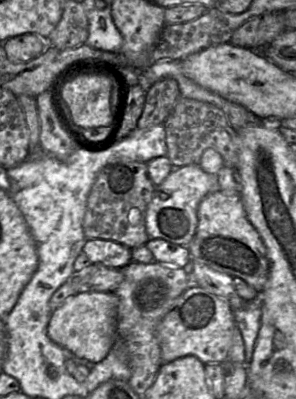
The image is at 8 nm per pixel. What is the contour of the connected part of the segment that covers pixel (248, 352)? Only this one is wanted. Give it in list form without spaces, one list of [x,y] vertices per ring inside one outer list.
[[[260,296],[247,301],[243,309],[233,310],[235,326],[242,334],[245,345],[245,364],[249,364],[253,357],[259,329],[261,326],[262,305]]]

